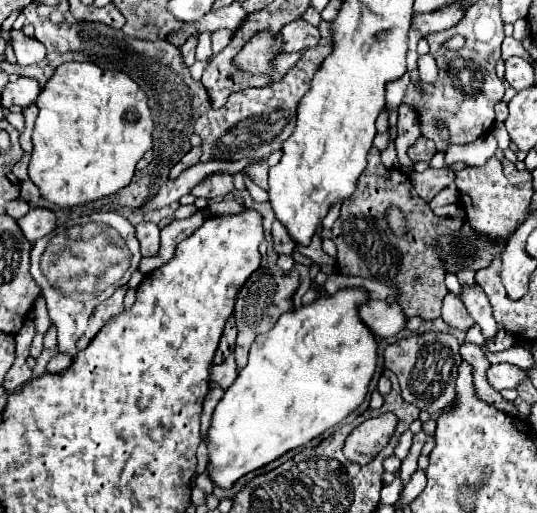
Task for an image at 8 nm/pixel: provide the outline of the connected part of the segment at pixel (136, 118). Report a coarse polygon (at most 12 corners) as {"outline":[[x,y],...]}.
{"outline":[[66,62],[42,88],[30,180],[60,208],[130,184],[152,148],[126,72]]}

